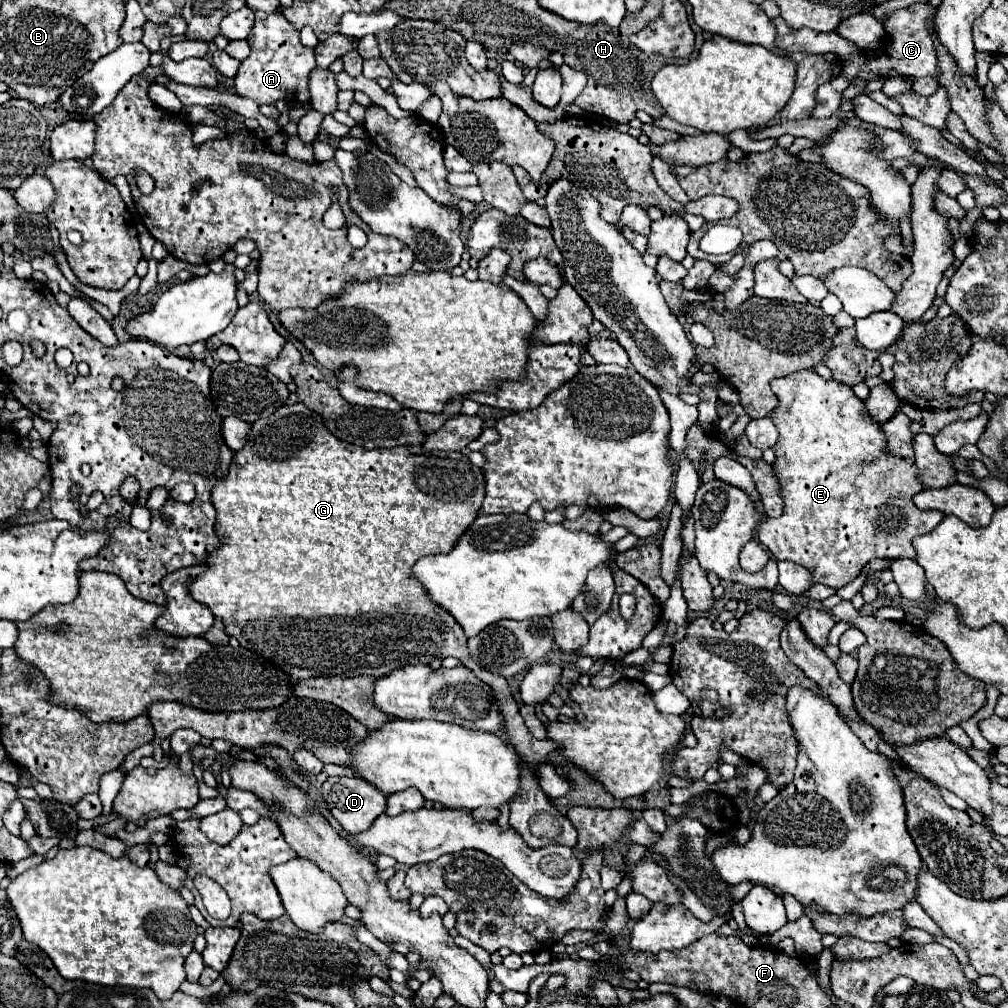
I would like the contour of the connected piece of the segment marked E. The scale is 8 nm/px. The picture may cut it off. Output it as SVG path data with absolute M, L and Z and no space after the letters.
M799 371L789 377L775 377L771 389L779 399L773 423L779 431L775 443L775 475L785 497L781 517L763 519L757 539L777 561L793 561L811 569L815 583L845 587L873 559L915 559L911 539L933 531L945 517L941 511L923 511L913 503L913 495L927 489L919 481L919 471L909 459L887 453L887 435L881 425L867 415L861 399L847 385L825 381L815 371Z

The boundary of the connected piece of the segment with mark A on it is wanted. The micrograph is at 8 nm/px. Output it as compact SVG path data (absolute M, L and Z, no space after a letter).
M255 13L257 21L251 35L247 37L251 45L251 55L241 61L241 67L235 75L235 93L247 99L253 99L257 105L277 105L277 101L310 101L308 88L309 73L315 69L315 49L301 45L299 31L281 15L263 15Z

